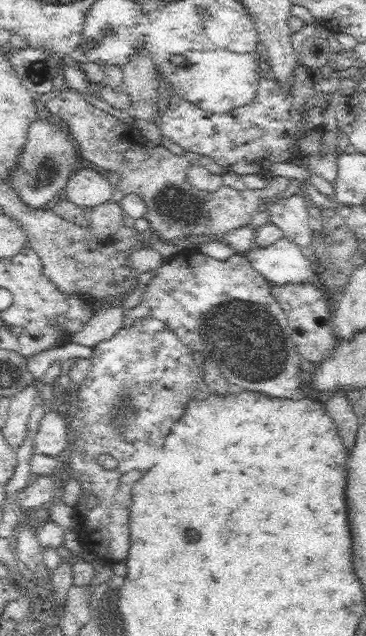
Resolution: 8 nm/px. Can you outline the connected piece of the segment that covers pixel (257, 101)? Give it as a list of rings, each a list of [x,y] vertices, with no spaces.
[[[306,25],[297,32],[290,32],[289,41],[294,64],[290,71],[289,83],[286,85],[272,69],[268,62],[268,53],[258,54],[258,80],[253,99],[232,109],[221,111],[208,110],[198,103],[190,101],[182,93],[174,89],[174,83],[167,81],[168,96],[166,110],[160,108],[158,98],[155,100],[155,112],[151,121],[160,129],[161,135],[169,138],[184,151],[190,151],[212,158],[223,173],[235,173],[248,176],[257,174],[272,181],[274,164],[292,163],[302,159],[302,142],[304,138],[318,136],[318,140],[326,133],[323,125],[304,130],[304,121],[312,110],[324,112],[330,104],[330,94],[318,90],[316,86],[317,71],[306,65],[302,55],[303,42],[314,34],[314,25]]]

